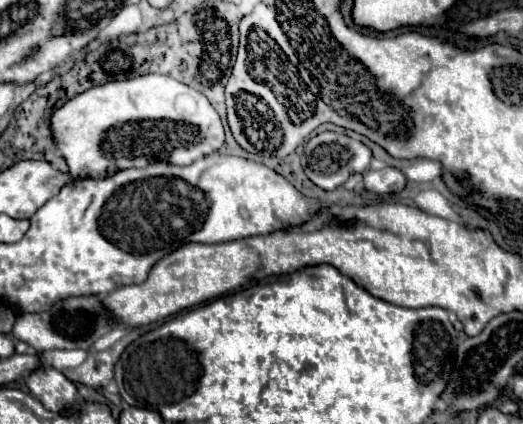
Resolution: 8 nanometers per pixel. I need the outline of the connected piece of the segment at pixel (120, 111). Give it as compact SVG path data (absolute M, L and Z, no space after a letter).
M142 75L124 81L110 81L98 87L90 87L88 91L76 95L64 103L64 107L56 109L50 119L52 139L56 139L56 147L70 167L70 175L78 177L110 177L120 169L128 167L146 167L154 161L166 161L174 165L190 165L204 155L218 151L224 145L224 127L220 123L218 113L208 103L208 99L190 89L188 85L168 77L168 75Z

